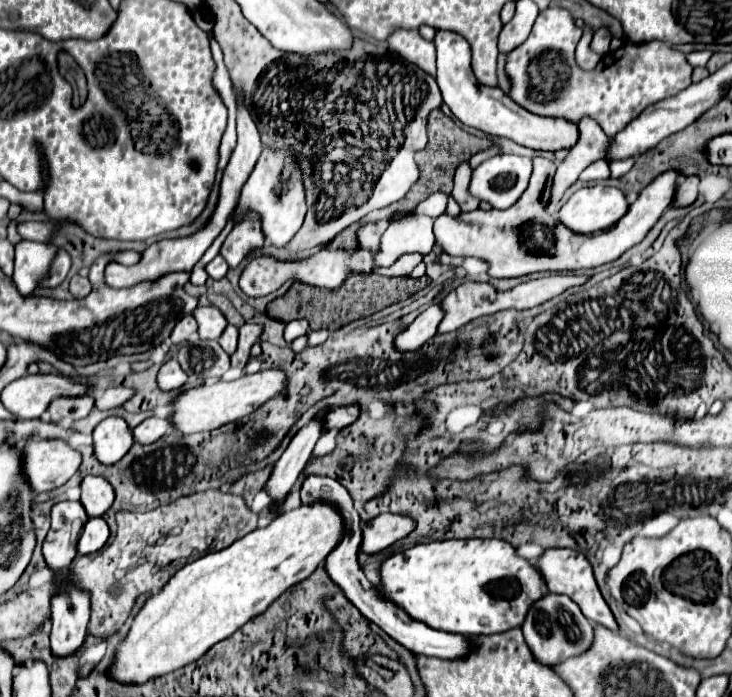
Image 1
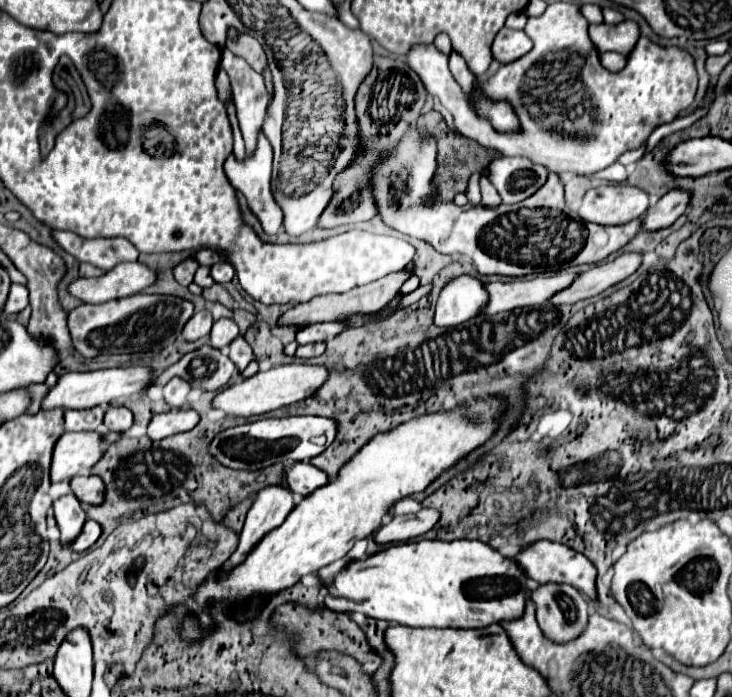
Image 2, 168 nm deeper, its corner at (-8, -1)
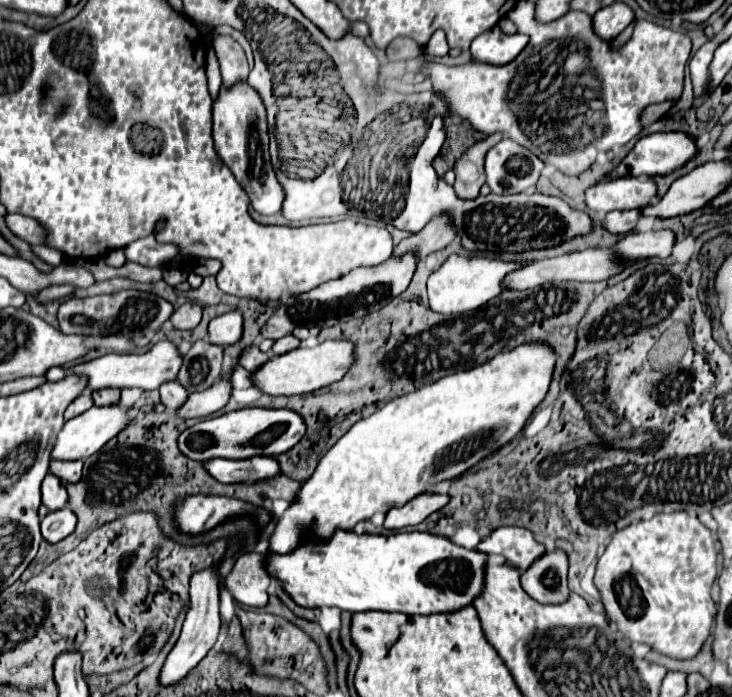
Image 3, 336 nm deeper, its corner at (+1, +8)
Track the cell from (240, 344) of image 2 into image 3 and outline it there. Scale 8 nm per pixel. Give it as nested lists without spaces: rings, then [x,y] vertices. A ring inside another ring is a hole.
[[[248,346],[242,354],[240,354],[240,366],[244,366],[248,372],[256,372],[262,364],[266,364],[270,358],[268,354],[260,352],[256,346]]]

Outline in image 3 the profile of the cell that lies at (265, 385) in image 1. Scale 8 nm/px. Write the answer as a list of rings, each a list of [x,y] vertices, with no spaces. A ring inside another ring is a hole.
[[[326,340],[314,348],[296,348],[282,356],[274,356],[270,362],[262,366],[256,374],[252,374],[254,386],[260,388],[268,396],[294,396],[294,394],[310,394],[324,386],[330,386],[344,378],[344,374],[354,364],[354,344],[348,340]]]

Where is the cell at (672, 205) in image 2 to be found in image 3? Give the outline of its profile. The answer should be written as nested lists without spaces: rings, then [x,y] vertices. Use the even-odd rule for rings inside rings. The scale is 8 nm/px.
[[[622,210],[622,212],[610,212],[602,220],[602,226],[612,234],[626,234],[632,232],[636,222],[640,218],[640,210]]]

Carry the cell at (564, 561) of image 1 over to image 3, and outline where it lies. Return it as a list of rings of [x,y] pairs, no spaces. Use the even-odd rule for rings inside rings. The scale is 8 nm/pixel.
[[[502,526],[492,530],[488,538],[476,546],[476,550],[484,554],[500,554],[522,572],[538,558],[538,554],[546,552],[546,548],[534,540],[530,530],[516,526]]]

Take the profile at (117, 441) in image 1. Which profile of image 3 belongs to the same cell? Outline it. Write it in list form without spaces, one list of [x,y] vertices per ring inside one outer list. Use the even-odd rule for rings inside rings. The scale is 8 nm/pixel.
[[[102,388],[92,392],[92,400],[96,406],[110,406],[120,400],[120,390],[118,388]]]

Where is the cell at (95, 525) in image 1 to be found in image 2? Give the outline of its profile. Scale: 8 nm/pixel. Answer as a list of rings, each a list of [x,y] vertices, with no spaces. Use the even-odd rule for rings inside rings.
[[[89,519],[89,521],[85,523],[85,527],[83,527],[81,535],[71,543],[71,549],[75,549],[77,553],[87,551],[87,549],[89,549],[89,547],[99,539],[99,537],[101,537],[101,525]]]

